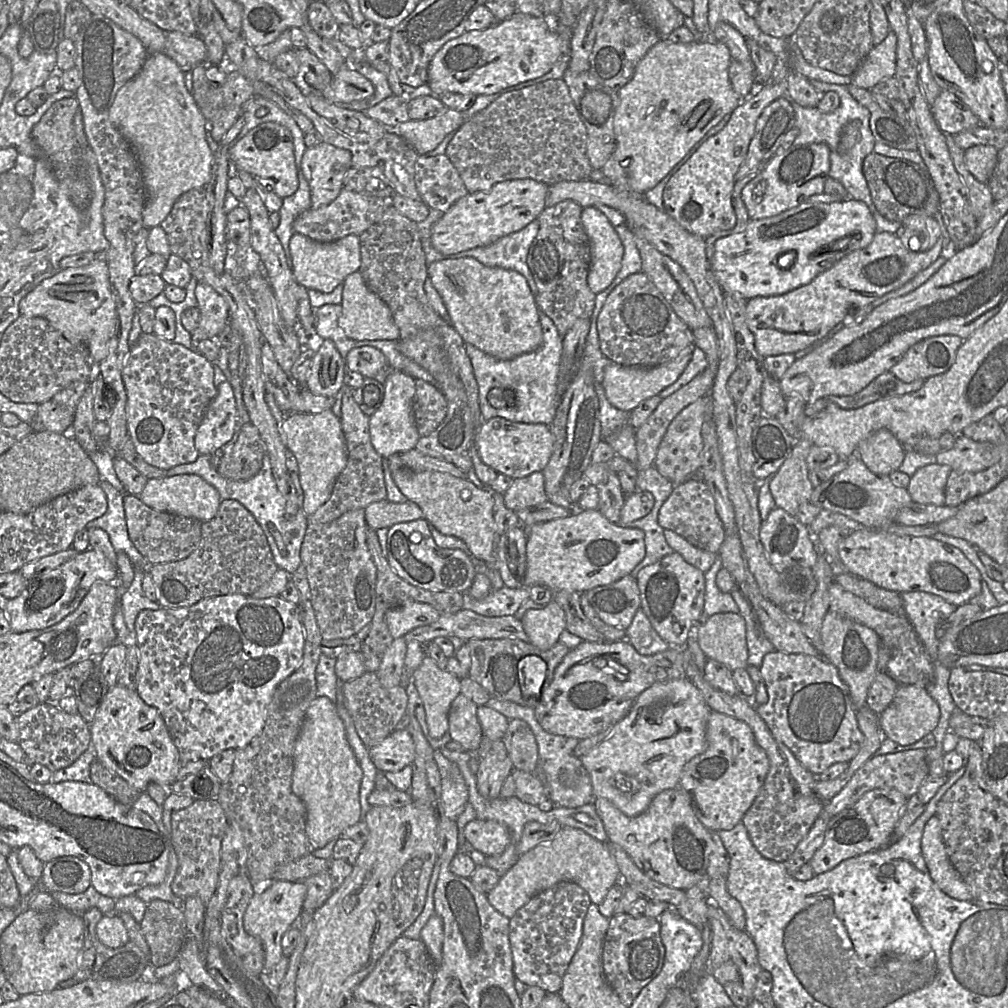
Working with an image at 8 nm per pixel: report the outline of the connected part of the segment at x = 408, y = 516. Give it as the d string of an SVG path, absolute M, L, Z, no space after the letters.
M384 499L365 508L366 524L369 529L375 531L418 519L423 519L423 512L416 503L409 500L404 503L393 503Z

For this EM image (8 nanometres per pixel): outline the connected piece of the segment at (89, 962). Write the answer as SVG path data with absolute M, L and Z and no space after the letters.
M90 908L81 915L84 921L83 949L79 957L78 970L71 979L77 983L86 980L125 983L142 978L143 970L150 965L149 955L143 953L130 940L119 948L109 948L101 943L96 934L96 925L102 916L102 912L97 908Z

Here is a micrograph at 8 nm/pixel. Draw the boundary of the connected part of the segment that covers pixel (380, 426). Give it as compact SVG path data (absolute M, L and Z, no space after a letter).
M393 370L384 383L384 399L376 412L370 416L369 422L371 443L383 458L415 449L420 438L413 414L415 384L415 378L397 370Z

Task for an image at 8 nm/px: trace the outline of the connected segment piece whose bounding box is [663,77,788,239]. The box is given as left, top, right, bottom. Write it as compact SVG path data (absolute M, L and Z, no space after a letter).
M771 77L763 86L758 86L747 99L742 99L725 127L702 143L669 179L663 190L664 212L686 231L706 239L735 226L732 205L735 175L746 158L758 118L774 100L787 96L787 90L788 77Z

